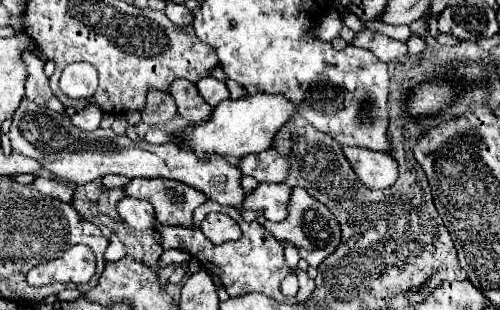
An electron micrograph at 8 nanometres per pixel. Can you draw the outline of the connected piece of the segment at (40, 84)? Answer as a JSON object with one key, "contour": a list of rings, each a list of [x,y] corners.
{"contour":[[[28,49],[22,54],[27,70],[28,78],[25,84],[25,96],[38,106],[48,106],[60,114],[66,114],[66,108],[60,104],[60,100],[52,94],[48,86],[48,78],[44,74],[44,62],[40,62]]]}

